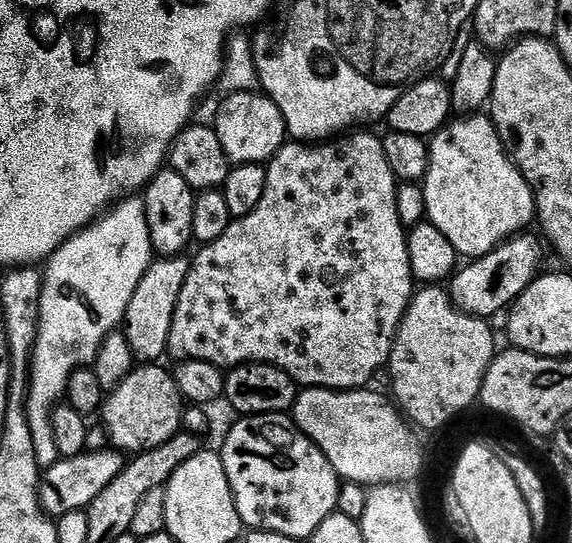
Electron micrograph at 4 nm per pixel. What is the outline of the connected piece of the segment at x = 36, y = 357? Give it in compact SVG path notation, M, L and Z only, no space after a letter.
M128 196L114 208L108 209L94 224L86 230L80 230L51 255L46 263L47 270L43 274L43 284L39 291L39 316L35 331L35 345L29 363L29 389L25 395L25 413L27 427L33 436L33 448L39 451L40 467L52 466L57 460L54 451L51 412L67 393L67 382L74 370L94 363L101 344L110 334L116 333L124 325L129 308L129 300L133 300L133 292L137 292L137 284L141 284L141 276L151 267L153 249L150 228L146 220L144 199L139 196Z

